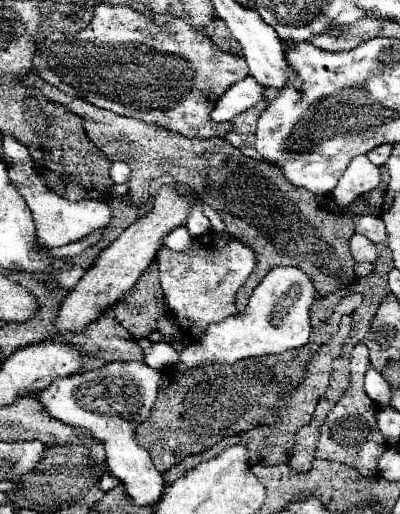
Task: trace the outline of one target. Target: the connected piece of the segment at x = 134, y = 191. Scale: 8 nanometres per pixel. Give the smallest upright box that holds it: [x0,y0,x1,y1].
[24,76,370,312]

